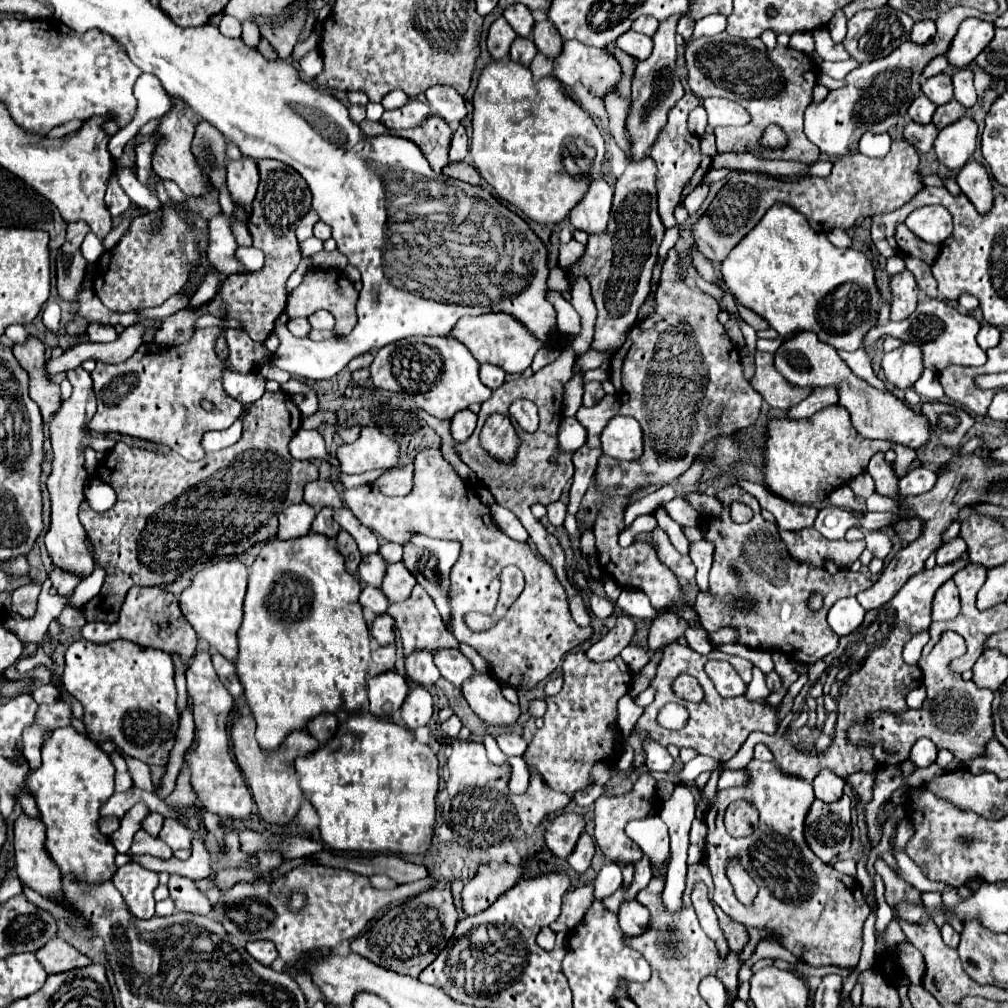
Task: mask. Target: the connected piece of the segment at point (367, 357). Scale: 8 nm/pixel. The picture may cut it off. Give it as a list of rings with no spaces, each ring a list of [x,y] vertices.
[[[364,353],[364,355],[356,357],[356,359],[352,359],[352,361],[348,363],[348,369],[350,369],[350,371],[366,369],[366,367],[370,367],[370,363],[372,363],[372,361],[374,361],[374,355],[372,355],[372,353]]]

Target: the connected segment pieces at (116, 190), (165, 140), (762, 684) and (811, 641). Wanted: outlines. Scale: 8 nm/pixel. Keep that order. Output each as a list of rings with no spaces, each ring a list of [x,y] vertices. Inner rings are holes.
[[[112,173],[110,179],[108,179],[106,205],[108,205],[110,213],[112,213],[112,217],[120,217],[120,215],[124,215],[124,213],[130,209],[130,199],[128,199],[128,195],[124,193],[124,189],[120,187],[116,173]]]
[[[170,97],[172,99],[172,109],[160,119],[158,129],[154,131],[156,141],[154,141],[154,153],[152,153],[152,169],[160,179],[172,179],[180,185],[184,195],[204,195],[208,191],[208,177],[202,173],[198,167],[194,155],[190,153],[190,141],[194,137],[194,123],[190,121],[186,113],[184,101],[180,97]]]
[[[754,667],[754,677],[752,677],[744,697],[748,697],[750,701],[760,701],[760,697],[766,699],[768,695],[770,695],[770,689],[766,687],[766,677],[764,677],[764,673],[758,667]]]
[[[736,485],[728,487],[718,493],[718,499],[726,505],[724,511],[718,517],[712,517],[708,519],[708,523],[702,525],[704,539],[716,545],[714,565],[710,571],[710,595],[700,593],[694,603],[694,609],[700,615],[702,627],[714,633],[724,625],[726,627],[734,625],[740,631],[740,643],[750,645],[752,649],[758,649],[758,651],[760,649],[780,651],[788,655],[792,661],[806,663],[806,665],[816,663],[826,653],[834,651],[838,647],[838,635],[832,633],[832,629],[826,625],[828,609],[842,597],[858,595],[860,591],[866,591],[872,585],[872,581],[864,577],[860,571],[852,573],[848,569],[840,569],[832,577],[824,569],[796,563],[788,555],[786,545],[782,543],[774,523],[762,519],[758,501],[744,489]],[[732,501],[746,503],[748,507],[754,509],[754,517],[750,519],[750,523],[738,525],[730,519]],[[732,565],[740,569],[742,581],[738,581],[730,573]],[[814,591],[820,591],[824,595],[824,607],[820,611],[810,611],[806,607],[806,601]],[[744,595],[754,595],[756,605],[752,607],[746,605],[748,597]],[[740,601],[744,601],[744,607],[736,605]]]

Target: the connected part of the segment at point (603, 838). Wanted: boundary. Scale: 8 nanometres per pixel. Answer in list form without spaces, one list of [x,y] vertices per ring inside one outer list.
[[[650,775],[642,777],[642,785],[634,785],[628,793],[616,795],[616,797],[600,797],[596,805],[596,843],[602,849],[602,853],[614,861],[614,863],[636,863],[642,857],[640,847],[624,833],[624,825],[632,819],[644,819],[650,815],[656,815],[656,781]]]

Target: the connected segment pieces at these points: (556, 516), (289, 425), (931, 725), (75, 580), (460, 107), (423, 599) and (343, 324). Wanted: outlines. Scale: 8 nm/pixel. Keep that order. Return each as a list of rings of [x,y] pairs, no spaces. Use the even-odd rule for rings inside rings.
[[[556,501],[556,503],[548,505],[548,521],[552,525],[556,525],[556,527],[562,525],[564,517],[566,517],[566,505],[562,501]]]
[[[284,391],[264,393],[258,401],[248,405],[240,441],[228,449],[206,453],[204,459],[194,463],[182,459],[176,451],[170,451],[170,455],[162,455],[134,449],[124,443],[116,443],[116,447],[104,455],[104,459],[96,467],[96,475],[114,487],[118,501],[104,513],[92,511],[86,503],[82,503],[80,507],[80,523],[94,543],[96,559],[106,569],[106,579],[100,595],[78,607],[80,613],[84,613],[86,621],[100,621],[102,615],[104,619],[114,621],[124,603],[126,591],[134,585],[170,585],[182,573],[190,571],[196,565],[212,565],[232,555],[240,557],[256,543],[276,537],[278,513],[292,503],[300,503],[306,481],[318,479],[318,467],[312,461],[298,461],[288,451],[292,435],[302,425],[302,413],[294,403],[290,407],[290,401],[290,395]],[[162,567],[166,569],[166,581],[162,581],[162,573],[158,573],[162,571]]]
[[[946,631],[942,633],[940,641],[934,645],[932,653],[928,657],[920,657],[920,669],[924,671],[924,685],[926,685],[926,701],[920,711],[906,711],[900,715],[892,713],[874,713],[872,721],[868,725],[854,725],[848,729],[848,737],[852,745],[860,743],[872,743],[874,755],[878,759],[878,745],[884,749],[882,763],[902,763],[908,759],[908,753],[912,745],[928,737],[936,743],[938,749],[950,749],[958,761],[968,761],[972,757],[982,755],[984,743],[994,735],[992,733],[992,691],[978,689],[974,681],[964,681],[960,675],[952,673],[948,669],[948,661],[952,657],[960,657],[966,653],[966,641],[954,633]]]
[[[52,563],[52,571],[48,577],[60,597],[72,597],[76,585],[82,581],[82,577],[72,577],[72,573],[64,573],[64,569],[60,569],[56,563]]]
[[[438,85],[426,91],[426,99],[430,103],[430,107],[434,109],[434,113],[438,113],[442,119],[450,121],[462,121],[466,117],[466,105],[464,105],[464,97],[448,87],[448,85]]]
[[[416,585],[412,595],[406,601],[392,603],[388,607],[388,615],[396,621],[396,627],[400,629],[400,639],[404,645],[404,657],[408,657],[414,651],[436,653],[440,649],[458,649],[460,647],[460,643],[454,639],[454,635],[448,633],[436,605],[432,605],[432,597],[428,597],[428,593],[422,585]]]
[[[312,269],[306,279],[290,293],[288,299],[288,307],[286,313],[290,319],[296,317],[308,317],[318,309],[326,309],[336,317],[338,323],[338,337],[348,335],[354,325],[356,325],[356,299],[358,299],[358,291],[354,289],[354,285],[344,277],[342,271],[338,269],[330,269],[330,271],[322,271],[322,269]]]

